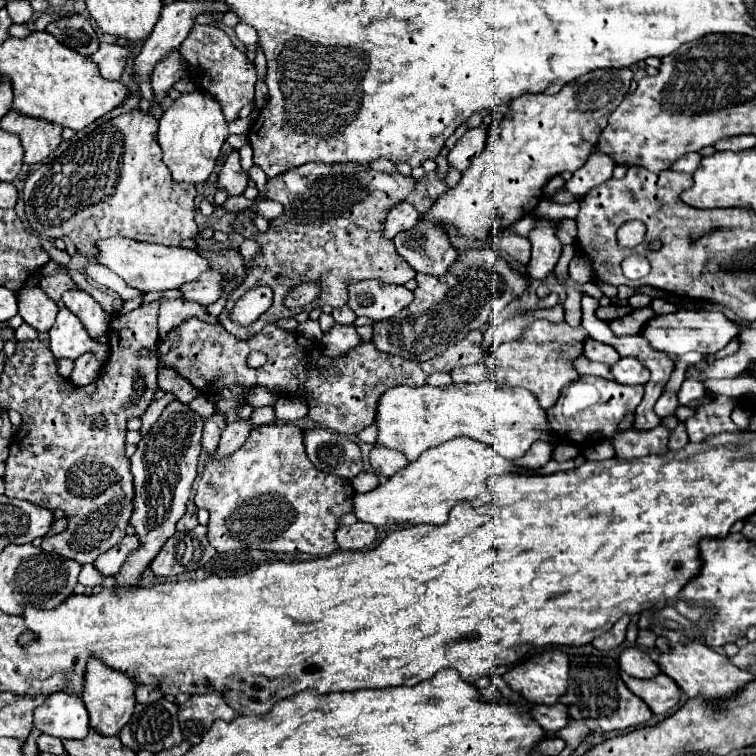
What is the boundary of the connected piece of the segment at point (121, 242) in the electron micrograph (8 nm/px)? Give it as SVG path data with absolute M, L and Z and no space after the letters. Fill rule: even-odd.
M108 237L96 241L96 261L114 273L118 273L130 287L150 293L150 291L166 291L178 289L184 283L194 281L202 271L208 271L208 261L200 257L196 251L180 249L180 247L166 247L166 245L152 245L140 243L126 237Z

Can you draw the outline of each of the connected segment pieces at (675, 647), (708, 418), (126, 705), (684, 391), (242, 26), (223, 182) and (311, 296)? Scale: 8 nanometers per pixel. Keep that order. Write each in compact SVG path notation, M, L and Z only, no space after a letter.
M700 641L670 643L670 651L660 653L658 667L660 667L662 673L672 677L688 697L702 695L708 701L730 699L736 691L740 691L748 681L754 679L754 675L750 675L748 671L742 671L742 669L734 667L734 663L726 655L716 653L712 647L708 647L708 645L700 643Z
M716 395L714 399L696 407L696 413L684 421L690 441L700 443L708 435L716 435L722 431L738 431L738 427L730 419L732 409L732 399L726 395Z
M90 657L86 663L86 675L84 675L84 691L82 691L82 701L90 713L90 725L100 731L102 735L116 735L126 721L130 721L136 705L134 691L138 687L138 681L124 671L110 669L104 665L98 657Z
M684 379L680 393L678 393L678 401L680 401L680 405L690 405L692 401L700 399L702 395L704 395L702 383L694 383L694 379Z
M242 22L238 23L234 27L234 31L240 41L245 45L256 44L258 41L258 34L256 30L248 24Z
M232 151L226 159L218 175L218 187L224 187L230 195L242 195L242 191L248 187L248 175L240 167L238 151Z
M298 283L288 295L286 295L286 307L294 309L294 307L304 307L308 303L312 303L316 297L320 295L320 285L318 283Z

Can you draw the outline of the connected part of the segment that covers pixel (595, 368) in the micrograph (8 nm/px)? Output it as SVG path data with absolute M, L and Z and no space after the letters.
M580 357L576 361L576 369L578 369L580 375L598 375L598 377L604 377L604 379L614 381L614 375L610 373L610 367L602 365L602 363L594 363L594 361L586 359L586 357Z

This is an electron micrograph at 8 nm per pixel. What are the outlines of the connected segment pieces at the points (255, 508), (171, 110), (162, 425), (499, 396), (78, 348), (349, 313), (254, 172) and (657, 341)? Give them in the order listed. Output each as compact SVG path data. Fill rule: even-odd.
M270 423L256 425L246 439L246 443L224 459L214 459L214 455L204 465L194 503L210 513L208 519L208 541L216 551L232 549L262 549L274 553L310 553L310 555L330 555L338 549L334 533L338 529L338 519L350 513L354 499L354 487L350 481L318 471L306 457L302 431L290 423Z
M194 89L180 95L162 115L158 123L158 143L164 153L164 165L170 169L176 181L184 183L202 183L214 171L220 149L230 134L247 134L250 129L250 118L239 118L234 123L226 123L218 101L202 91Z
M174 399L164 407L158 421L150 427L148 435L144 435L138 443L138 451L130 459L130 471L134 477L134 509L130 525L140 539L140 547L126 557L124 565L114 575L116 587L136 587L144 569L158 555L166 539L174 535L176 521L186 511L186 501L196 477L196 463L202 453L202 425L204 421L196 411L190 409L190 405Z
M492 377L482 383L452 383L444 387L394 387L382 395L378 413L378 443L406 455L408 461L430 447L438 447L454 437L470 437L490 445L500 457L518 459L534 441L550 439L552 427L546 411L534 395L522 387L500 387Z
M66 307L58 311L56 321L48 331L48 335L50 335L50 351L56 359L74 361L86 351L94 351L100 363L108 359L108 345L90 339L82 323L78 323L78 317L72 315L72 311Z
M344 305L342 309L334 309L332 317L334 317L334 321L336 321L336 323L340 323L340 325L352 325L352 323L354 323L354 319L356 319L354 311L352 311L350 307L346 307L346 305Z
M252 165L250 171L248 171L248 175L250 175L250 179L256 183L258 191L264 191L264 189L266 189L266 181L268 181L268 177L266 177L266 173L264 173L260 167Z
M682 307L674 315L658 315L642 329L642 335L646 335L646 339L650 339L654 347L674 355L684 355L688 351L698 351L702 355L716 353L722 347L726 347L732 339L736 339L738 333L738 325L732 323L722 311L706 311L696 307Z

